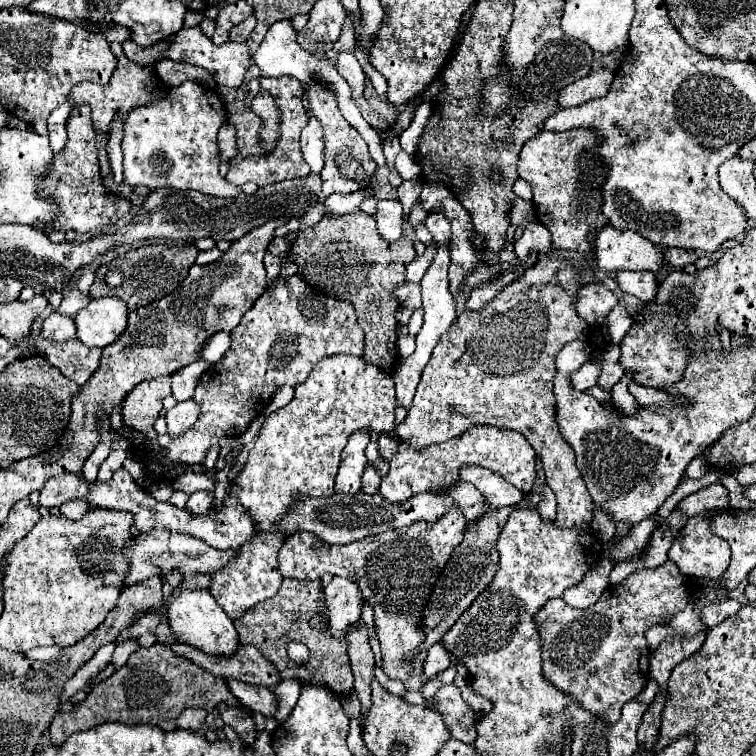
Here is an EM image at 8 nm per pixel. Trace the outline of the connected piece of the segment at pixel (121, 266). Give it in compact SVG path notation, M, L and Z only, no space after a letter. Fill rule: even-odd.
M147 244L139 246L137 250L131 250L119 258L115 258L109 264L103 264L95 272L95 282L91 286L91 298L103 298L103 296L117 296L121 298L129 310L137 310L141 306L147 306L159 298L165 298L171 294L187 276L187 270L195 264L199 250L195 244L189 246L167 246L167 244ZM109 270L121 270L125 280L121 286L111 288L105 284L105 274Z

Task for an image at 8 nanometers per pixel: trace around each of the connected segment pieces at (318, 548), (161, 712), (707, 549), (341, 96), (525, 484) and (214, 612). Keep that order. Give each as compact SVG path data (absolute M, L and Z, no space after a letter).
M449 508L449 512L435 520L435 524L415 522L411 526L367 536L343 546L323 544L309 532L297 532L287 536L279 550L279 572L285 578L289 576L297 580L317 580L327 572L355 580L363 592L363 600L373 604L375 610L377 636L383 654L383 672L389 678L407 680L411 676L411 660L415 658L411 650L415 650L425 638L421 630L421 608L413 604L427 600L451 552L463 540L465 526L467 518L463 512L459 512L459 508Z
M153 644L151 648L139 648L123 668L115 670L111 678L95 684L87 692L87 698L79 704L79 708L75 706L71 712L63 714L57 712L49 726L51 744L63 746L63 742L71 734L99 726L103 722L153 724L169 732L175 730L175 720L183 710L203 708L211 712L219 702L241 706L241 702L231 694L227 680L205 672L183 656L175 656L175 652L171 652L171 646L167 644Z
M711 510L711 512L701 512L701 514L691 516L687 520L687 524L683 526L681 536L675 540L675 544L669 550L669 560L679 566L679 572L683 576L693 580L695 588L703 586L701 580L719 580L719 578L723 578L723 572L727 570L727 564L731 560L731 548L727 544L727 540L723 540L715 532L711 532L711 518L717 512L719 510Z
M281 20L277 24L273 24L269 28L269 34L265 36L265 40L261 42L257 52L255 52L255 62L257 66L261 68L261 74L263 76L271 76L271 78L279 78L279 76L293 76L297 80L301 80L303 84L309 84L311 80L319 80L323 84L327 84L333 92L335 92L335 98L337 98L337 104L339 104L339 110L343 114L343 118L357 130L361 132L361 136L365 138L367 146L369 146L369 152L371 152L371 158L377 162L377 164L385 164L385 156L383 156L383 150L379 146L379 136L377 132L373 130L371 124L367 124L359 112L359 108L353 104L353 98L351 98L351 86L347 84L347 80L331 66L329 60L325 58L319 58L319 56L313 56L305 50L301 50L301 46L297 44L297 32L295 28L291 26L289 20Z
M475 426L455 440L427 446L423 452L415 452L411 446L401 442L395 458L391 460L391 468L381 482L379 494L389 502L399 504L419 492L429 492L433 488L449 488L457 482L459 468L463 464L479 464L483 468L499 472L509 484L517 486L521 492L529 492L533 488L535 452L527 442L527 438L515 430Z
M183 590L169 606L169 626L177 644L189 644L209 656L233 656L239 650L239 636L231 618L219 608L209 590Z

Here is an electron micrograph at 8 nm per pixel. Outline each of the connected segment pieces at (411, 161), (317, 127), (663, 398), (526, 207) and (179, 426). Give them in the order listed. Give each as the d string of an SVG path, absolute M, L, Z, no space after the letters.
M401 150L395 158L395 168L403 180L422 180L421 166L417 164L417 160L407 154L405 150Z
M307 112L307 126L301 132L301 152L305 156L305 162L311 166L315 174L321 172L323 168L323 128L311 112Z
M637 384L637 396L635 396L635 400L641 406L647 406L647 404L669 404L667 392L659 392L655 388L647 388L647 386L641 386L641 384Z
M517 198L515 202L513 202L513 208L511 208L511 225L518 226L529 223L535 216L532 212L532 203L529 201L521 200L521 198Z
M187 400L187 402L177 402L175 408L167 410L167 428L169 428L169 434L173 438L177 438L181 432L189 430L197 418L199 418L199 404L195 404L193 400Z

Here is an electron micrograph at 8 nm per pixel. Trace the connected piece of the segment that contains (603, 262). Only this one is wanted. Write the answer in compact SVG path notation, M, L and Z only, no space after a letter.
M611 224L605 226L595 240L597 266L605 272L647 270L659 272L665 266L663 250L637 232L619 232Z

